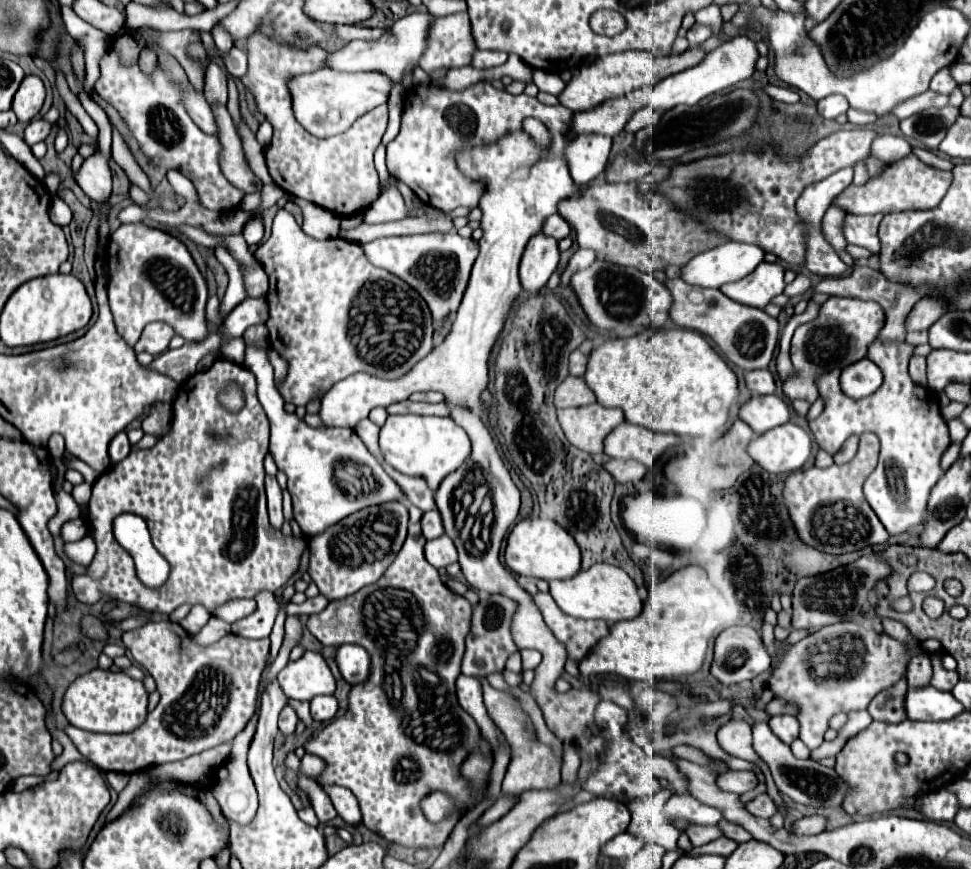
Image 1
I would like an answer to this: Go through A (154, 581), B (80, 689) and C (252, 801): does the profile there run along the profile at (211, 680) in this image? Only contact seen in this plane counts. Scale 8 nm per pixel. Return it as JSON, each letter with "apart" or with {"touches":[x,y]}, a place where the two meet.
{"A":"apart","B":{"touches":[110,733]},"C":{"touches":[247,724]}}

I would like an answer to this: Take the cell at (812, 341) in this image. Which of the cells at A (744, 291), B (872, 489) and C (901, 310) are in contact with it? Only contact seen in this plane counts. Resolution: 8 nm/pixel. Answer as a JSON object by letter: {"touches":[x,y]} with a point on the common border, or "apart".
{"A":"apart","B":{"touches":[823,374]},"C":{"touches":[866,300]}}

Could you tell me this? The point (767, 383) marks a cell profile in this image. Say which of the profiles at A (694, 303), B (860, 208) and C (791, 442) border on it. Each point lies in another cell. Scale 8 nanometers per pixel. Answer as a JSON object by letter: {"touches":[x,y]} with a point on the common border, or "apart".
{"A":{"touches":[755,369]},"B":"apart","C":"apart"}

